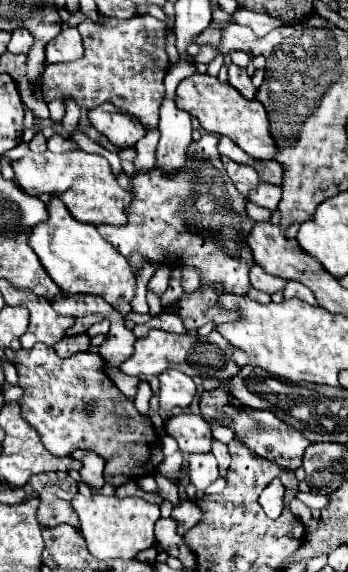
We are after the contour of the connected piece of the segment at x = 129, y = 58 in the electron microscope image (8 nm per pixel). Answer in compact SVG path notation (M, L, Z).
M135 16L129 20L105 18L103 24L85 20L77 26L83 36L85 56L77 62L47 66L43 74L43 100L75 100L81 108L95 108L111 102L135 116L147 130L157 130L159 108L165 98L163 78L169 58L165 52L165 24L153 16Z

